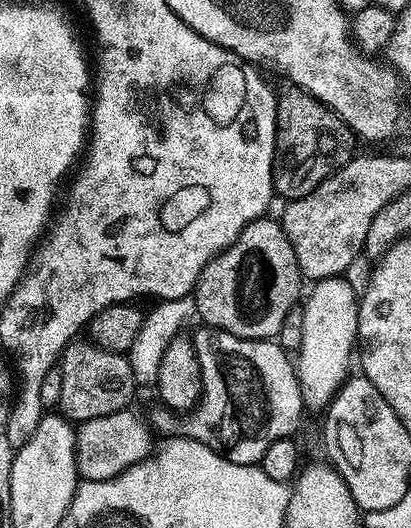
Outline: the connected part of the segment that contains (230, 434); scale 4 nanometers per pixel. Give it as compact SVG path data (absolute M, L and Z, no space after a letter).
M200 328L197 334L191 335L192 344L196 348L196 359L200 365L202 372L202 384L204 392L200 395L200 404L195 410L191 411L190 416L168 416L172 418L160 418L154 422L155 429L161 430L164 436L179 436L182 438L193 438L195 442L206 444L214 452L218 452L226 460L230 460L234 464L246 464L247 466L256 466L262 460L262 456L266 452L266 448L270 448L270 444L274 444L274 440L282 440L283 438L293 437L300 426L300 417L306 413L304 397L300 391L300 376L297 367L290 359L289 351L282 349L279 341L276 340L257 340L255 338L239 338L233 334L228 334L225 330L213 330L211 328Z

